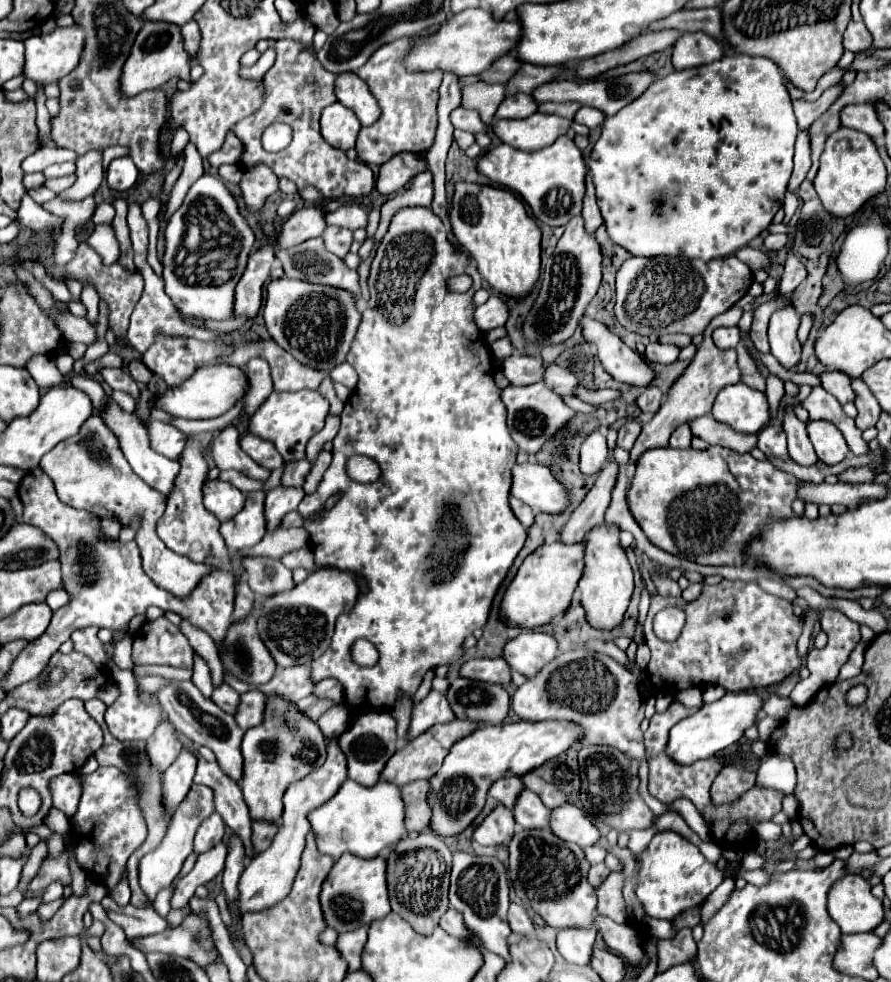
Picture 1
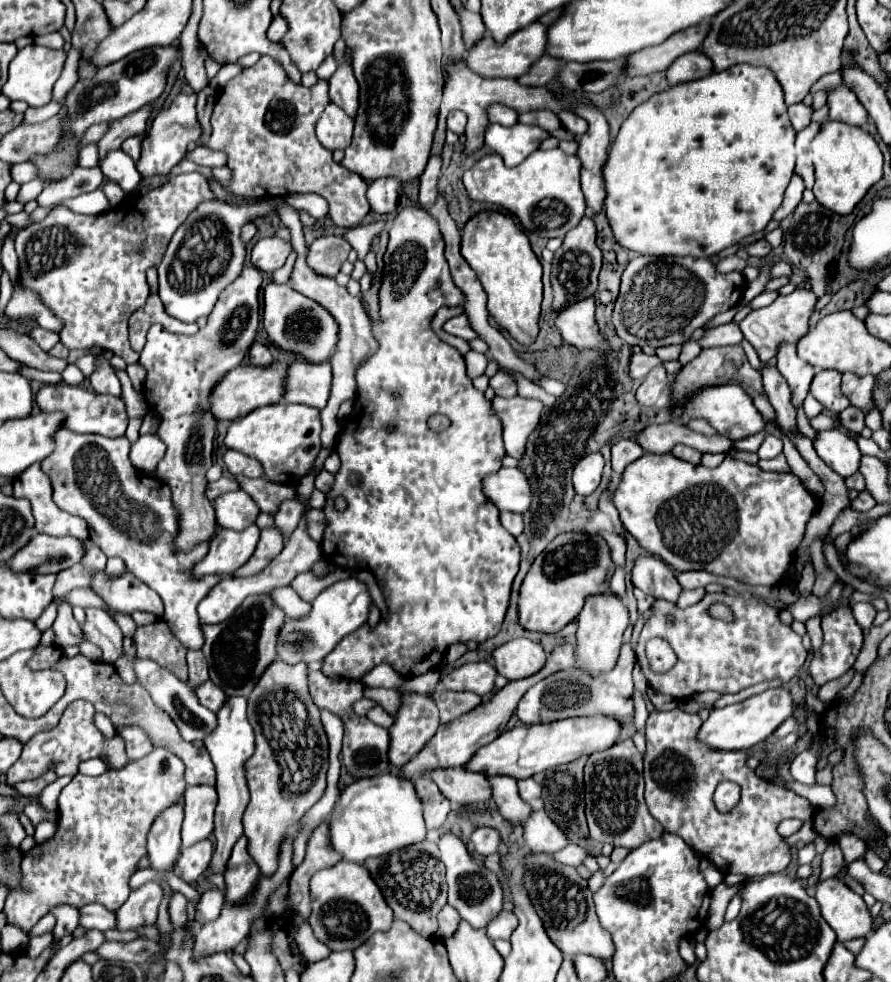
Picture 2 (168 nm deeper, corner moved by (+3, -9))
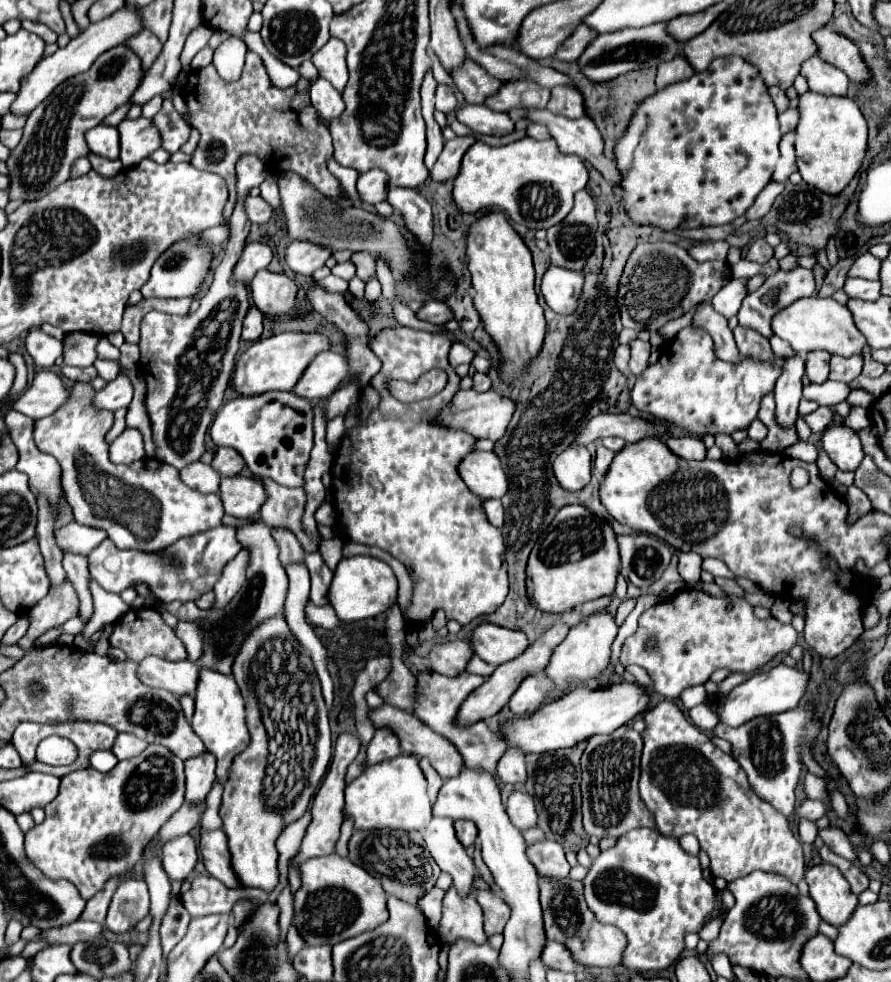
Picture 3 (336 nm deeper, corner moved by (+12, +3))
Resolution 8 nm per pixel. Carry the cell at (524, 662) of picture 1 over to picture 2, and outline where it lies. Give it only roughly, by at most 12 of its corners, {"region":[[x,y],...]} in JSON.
{"region":[[511,640],[493,650],[493,666],[507,680],[543,668],[541,644]]}

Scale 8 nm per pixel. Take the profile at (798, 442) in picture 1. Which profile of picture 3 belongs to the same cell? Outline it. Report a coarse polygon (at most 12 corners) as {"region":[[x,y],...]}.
{"region":[[736,326],[734,338],[742,356],[772,362],[768,338]]}

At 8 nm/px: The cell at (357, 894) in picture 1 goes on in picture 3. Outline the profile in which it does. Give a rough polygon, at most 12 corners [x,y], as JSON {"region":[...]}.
{"region":[[340,854],[300,866],[294,924],[338,944],[388,920],[386,892]]}

